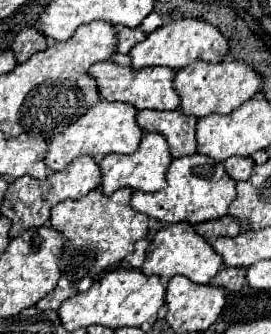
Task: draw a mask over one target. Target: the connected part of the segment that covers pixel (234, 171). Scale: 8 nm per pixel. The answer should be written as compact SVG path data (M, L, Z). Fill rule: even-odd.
M227 158L225 162L223 162L223 166L225 166L225 170L227 170L227 174L235 180L235 182L239 182L239 180L247 180L249 176L251 176L251 170L253 170L253 166L255 166L255 162L251 160L251 158Z

